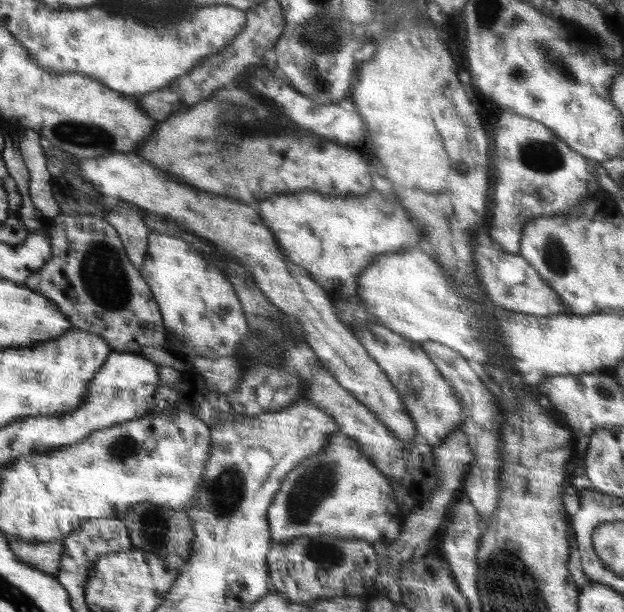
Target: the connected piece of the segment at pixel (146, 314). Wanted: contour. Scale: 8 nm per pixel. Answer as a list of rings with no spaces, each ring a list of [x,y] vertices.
[[[62,213],[45,219],[43,227],[51,235],[52,258],[39,270],[32,272],[24,284],[33,292],[55,301],[74,329],[97,334],[113,351],[131,353],[139,352],[145,346],[170,345],[152,290],[126,257],[122,240],[113,226],[101,216]]]

